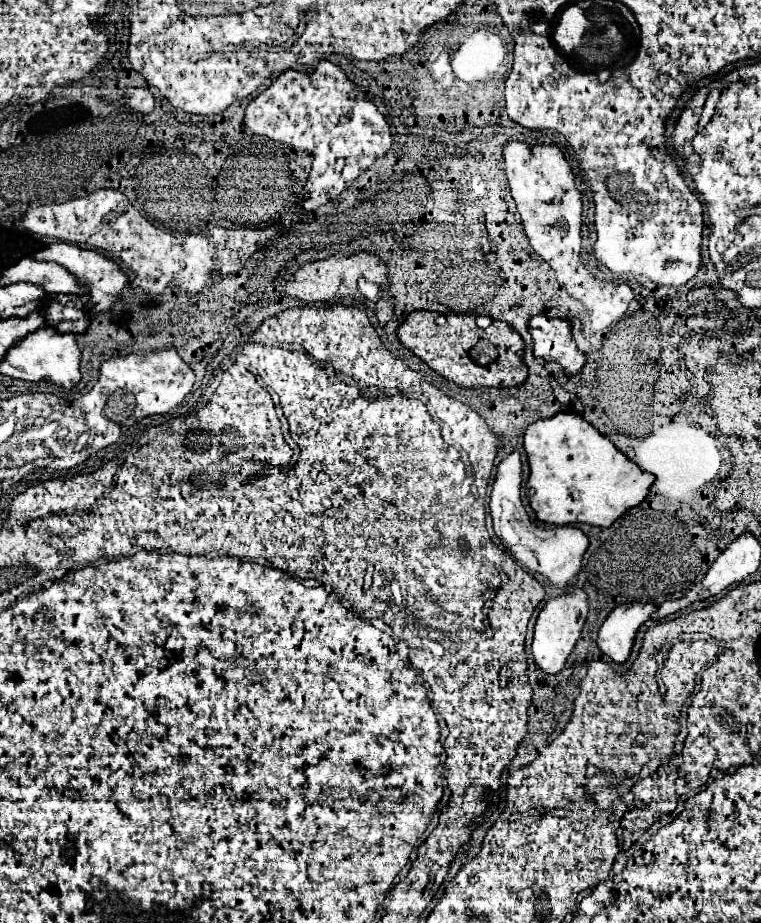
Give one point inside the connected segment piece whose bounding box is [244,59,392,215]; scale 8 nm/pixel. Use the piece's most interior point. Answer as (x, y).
(320, 112)

